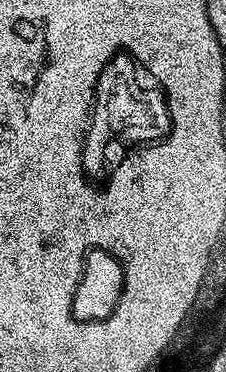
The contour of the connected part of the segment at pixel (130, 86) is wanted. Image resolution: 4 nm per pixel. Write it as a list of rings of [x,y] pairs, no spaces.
[[[118,53],[105,66],[97,82],[91,126],[85,141],[86,172],[92,173],[94,176],[106,174],[107,167],[104,167],[101,162],[105,159],[105,150],[112,143],[148,145],[164,139],[168,133],[169,104],[165,102],[165,92],[161,90],[157,78],[150,75],[148,69],[140,66],[132,55]]]

